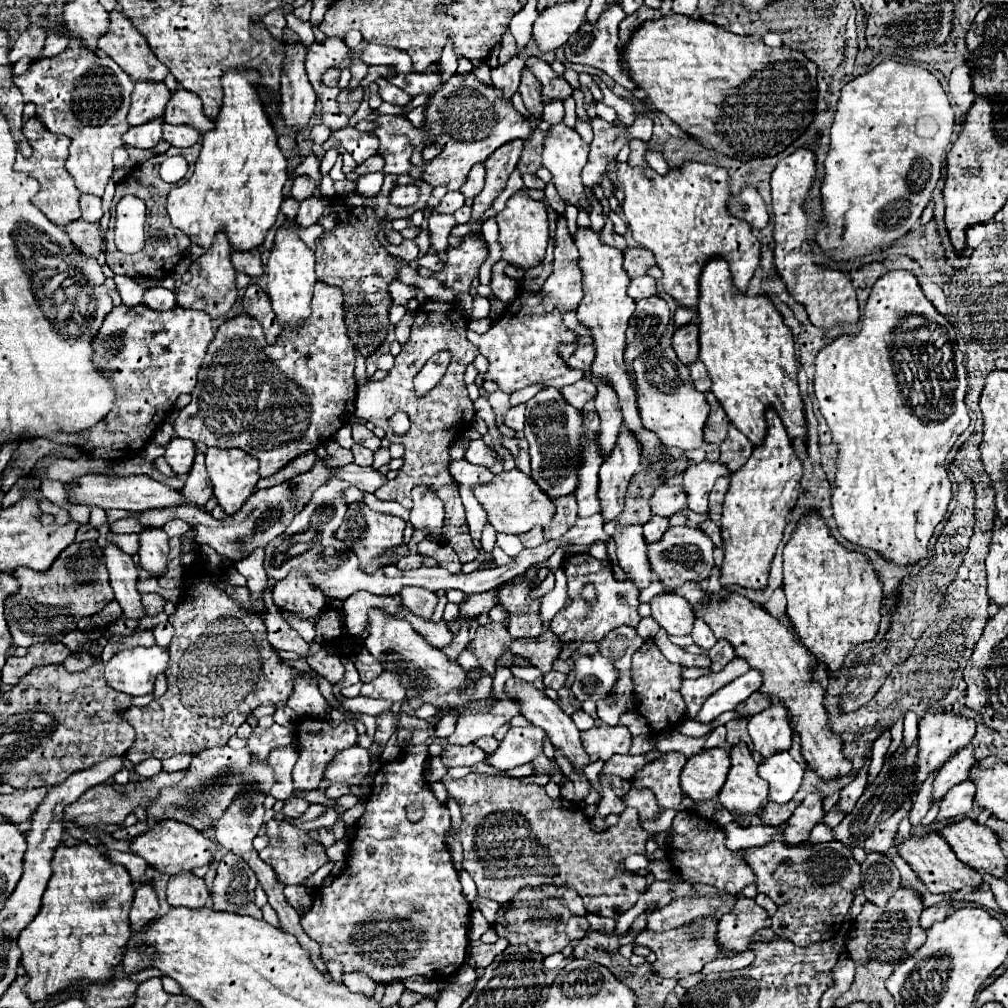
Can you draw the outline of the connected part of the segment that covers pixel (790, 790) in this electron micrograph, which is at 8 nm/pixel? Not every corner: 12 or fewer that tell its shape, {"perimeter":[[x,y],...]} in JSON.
{"perimeter":[[776,751],[758,765],[768,781],[770,801],[788,803],[804,769],[788,751]]}

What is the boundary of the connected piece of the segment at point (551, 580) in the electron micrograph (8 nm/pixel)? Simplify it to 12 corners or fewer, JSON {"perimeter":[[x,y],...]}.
{"perimeter":[[549,571],[532,597],[542,597],[555,586],[555,576]]}

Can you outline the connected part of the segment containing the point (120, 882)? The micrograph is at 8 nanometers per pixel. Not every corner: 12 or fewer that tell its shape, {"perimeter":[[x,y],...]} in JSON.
{"perimeter":[[60,843],[18,945],[40,1001],[110,981],[134,887],[102,845]]}

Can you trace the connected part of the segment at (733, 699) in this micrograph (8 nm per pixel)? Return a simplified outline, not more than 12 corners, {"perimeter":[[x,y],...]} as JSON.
{"perimeter":[[750,669],[710,695],[694,719],[714,721],[762,685]]}

